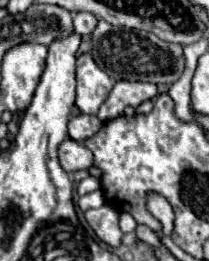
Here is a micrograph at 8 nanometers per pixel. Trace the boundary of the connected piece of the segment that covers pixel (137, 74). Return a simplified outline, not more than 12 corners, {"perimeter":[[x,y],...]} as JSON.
{"perimeter":[[100,19],[92,59],[112,81],[176,83],[184,47]]}

